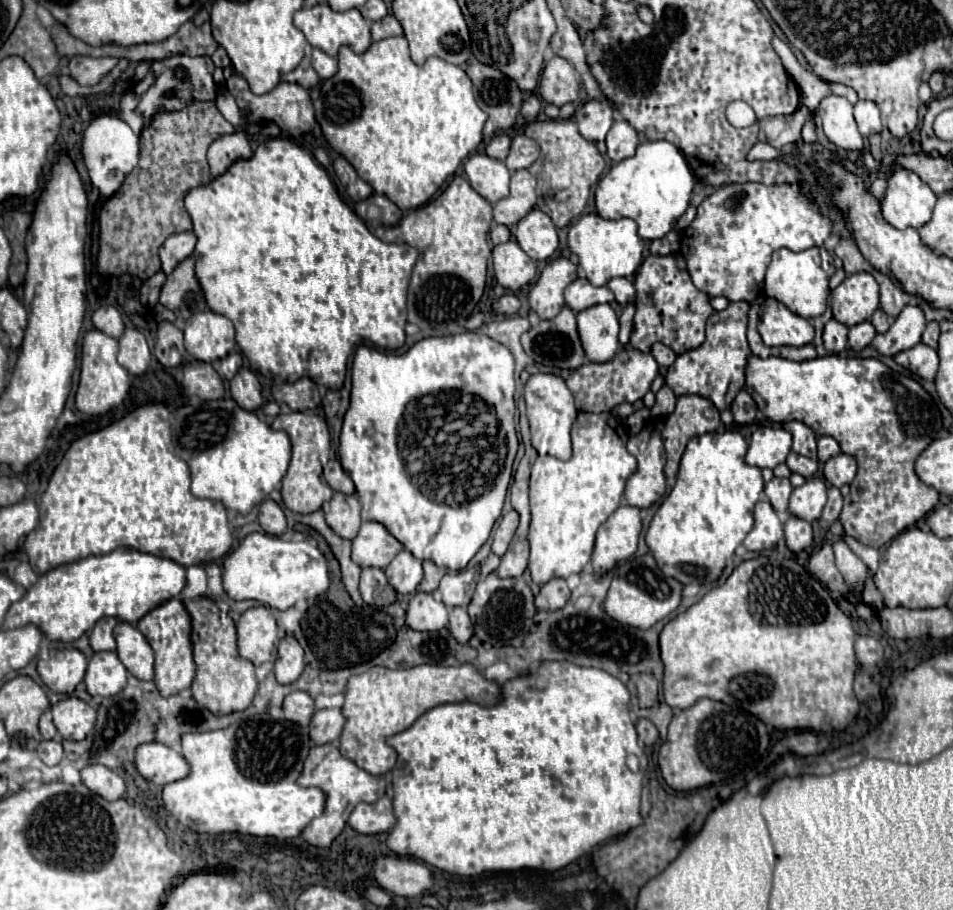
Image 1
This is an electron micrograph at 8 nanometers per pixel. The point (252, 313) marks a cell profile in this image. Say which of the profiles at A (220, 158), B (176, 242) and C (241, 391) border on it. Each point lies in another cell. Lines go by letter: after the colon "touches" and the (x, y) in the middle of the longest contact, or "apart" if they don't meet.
A: touches (231, 166)
B: touches (196, 241)
C: touches (252, 369)

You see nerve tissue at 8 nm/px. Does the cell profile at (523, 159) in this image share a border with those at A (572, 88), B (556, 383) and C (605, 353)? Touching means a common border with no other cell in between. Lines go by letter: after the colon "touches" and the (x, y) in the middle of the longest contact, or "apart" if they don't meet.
A: apart
B: apart
C: apart

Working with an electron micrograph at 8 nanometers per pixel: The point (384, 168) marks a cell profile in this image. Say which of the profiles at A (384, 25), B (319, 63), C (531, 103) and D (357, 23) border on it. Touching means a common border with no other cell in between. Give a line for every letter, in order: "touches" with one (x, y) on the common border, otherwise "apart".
A: touches (386, 38)
B: touches (336, 72)
C: apart
D: touches (352, 50)

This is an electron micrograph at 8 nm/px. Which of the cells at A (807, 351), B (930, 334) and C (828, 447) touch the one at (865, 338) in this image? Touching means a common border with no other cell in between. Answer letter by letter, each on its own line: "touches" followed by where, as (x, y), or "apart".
A: apart
B: apart
C: apart

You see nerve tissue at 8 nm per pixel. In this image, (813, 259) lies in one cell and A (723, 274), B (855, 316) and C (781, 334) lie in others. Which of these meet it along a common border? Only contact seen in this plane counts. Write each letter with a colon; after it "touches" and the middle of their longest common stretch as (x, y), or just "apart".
A: touches (789, 250)
B: touches (829, 297)
C: touches (791, 310)

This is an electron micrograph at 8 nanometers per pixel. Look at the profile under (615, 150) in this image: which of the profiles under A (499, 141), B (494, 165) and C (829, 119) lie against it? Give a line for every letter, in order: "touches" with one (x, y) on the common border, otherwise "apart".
A: apart
B: apart
C: apart

